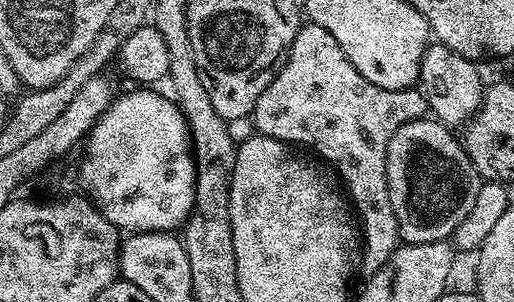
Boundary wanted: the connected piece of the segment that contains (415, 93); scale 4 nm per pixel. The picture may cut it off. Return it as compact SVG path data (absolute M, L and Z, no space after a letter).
M308 21L298 29L288 58L276 72L274 81L266 85L262 97L258 97L250 119L256 122L259 134L297 148L309 147L340 174L343 190L362 228L362 267L371 273L402 243L386 185L386 149L390 137L402 125L425 118L427 111L428 100L419 90L382 89L382 85L366 81L350 65L338 41L322 25Z

